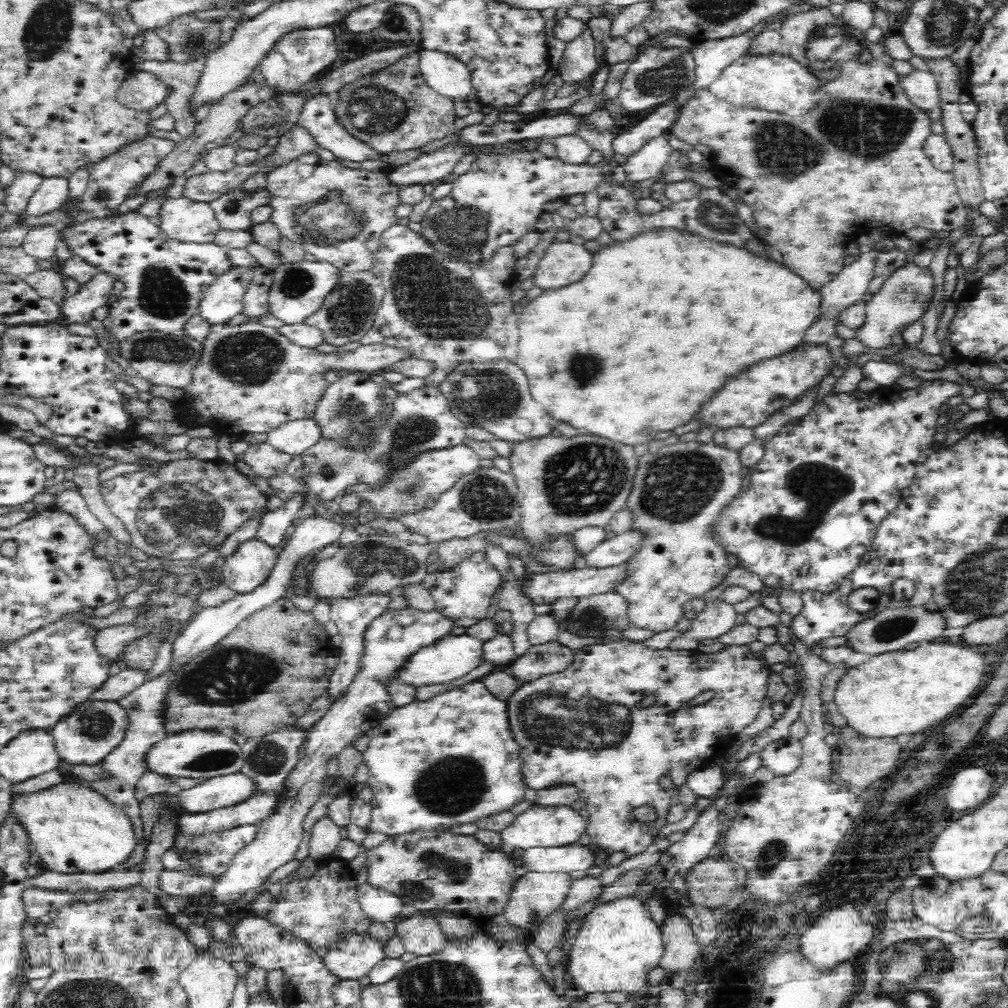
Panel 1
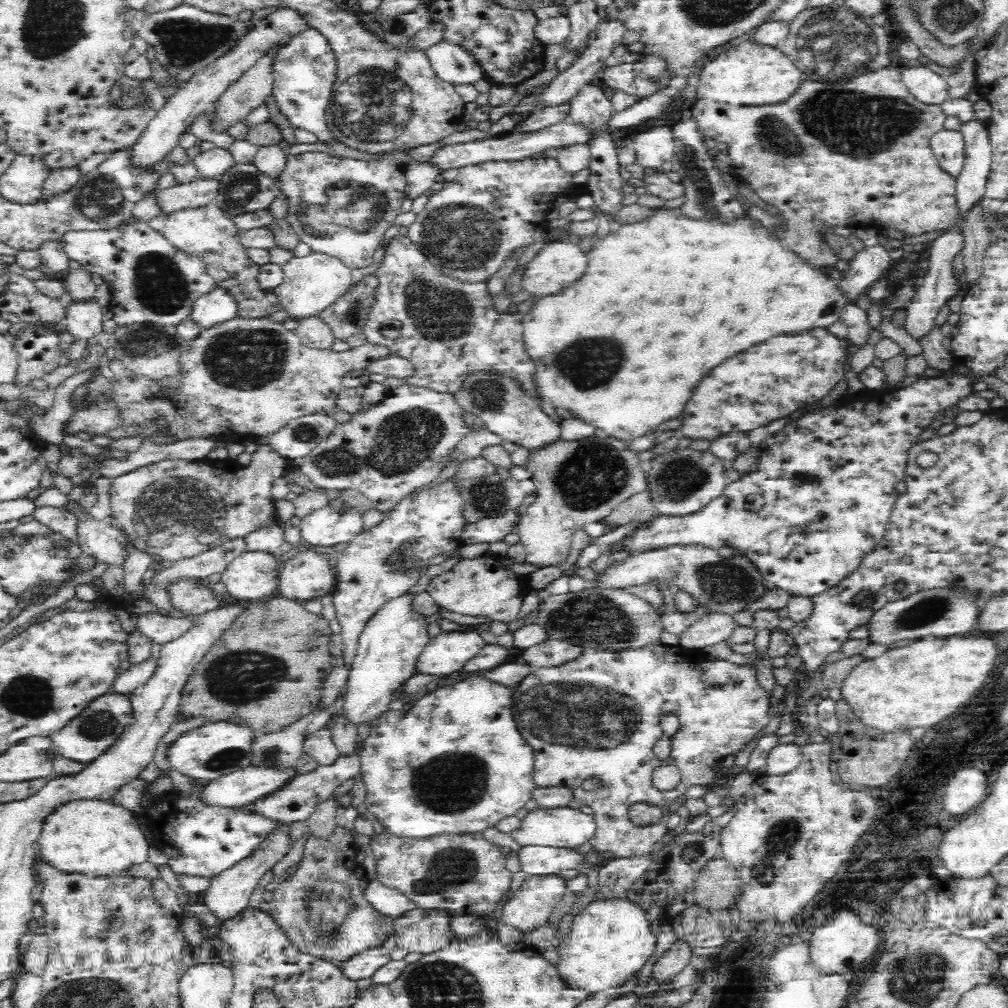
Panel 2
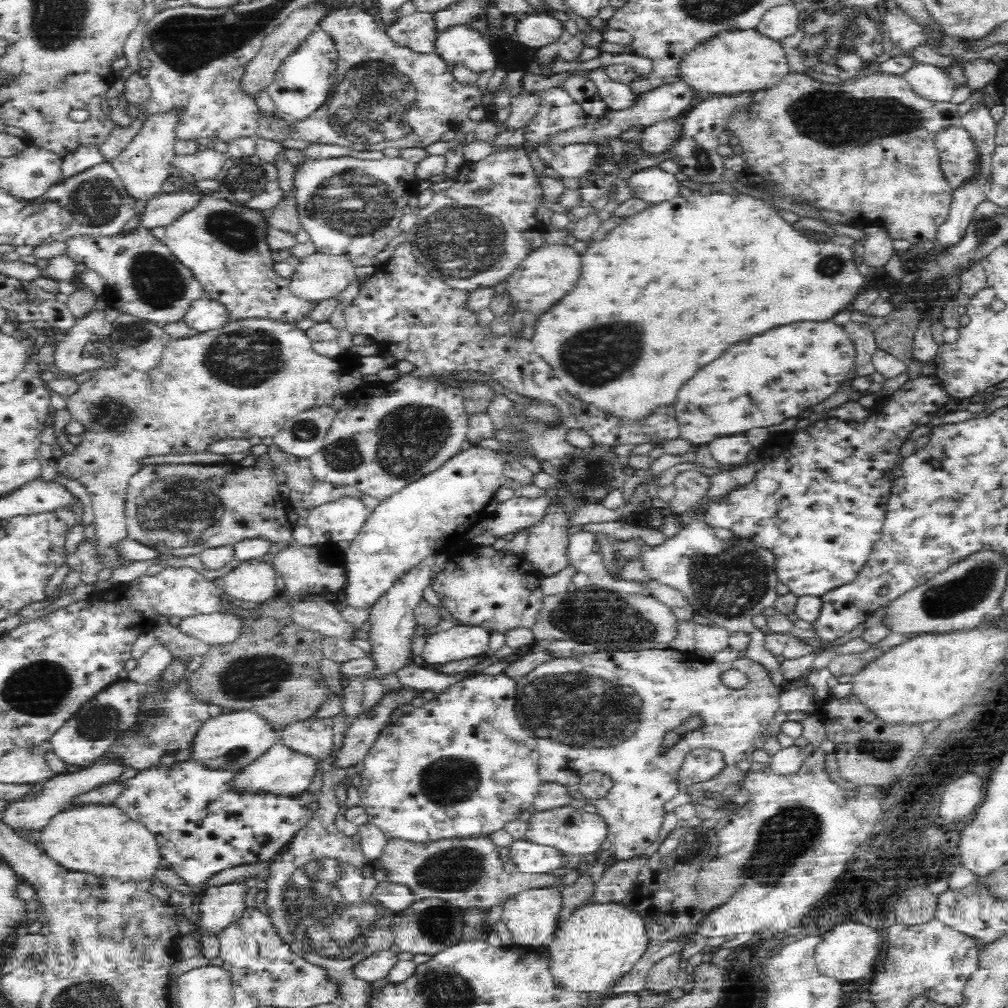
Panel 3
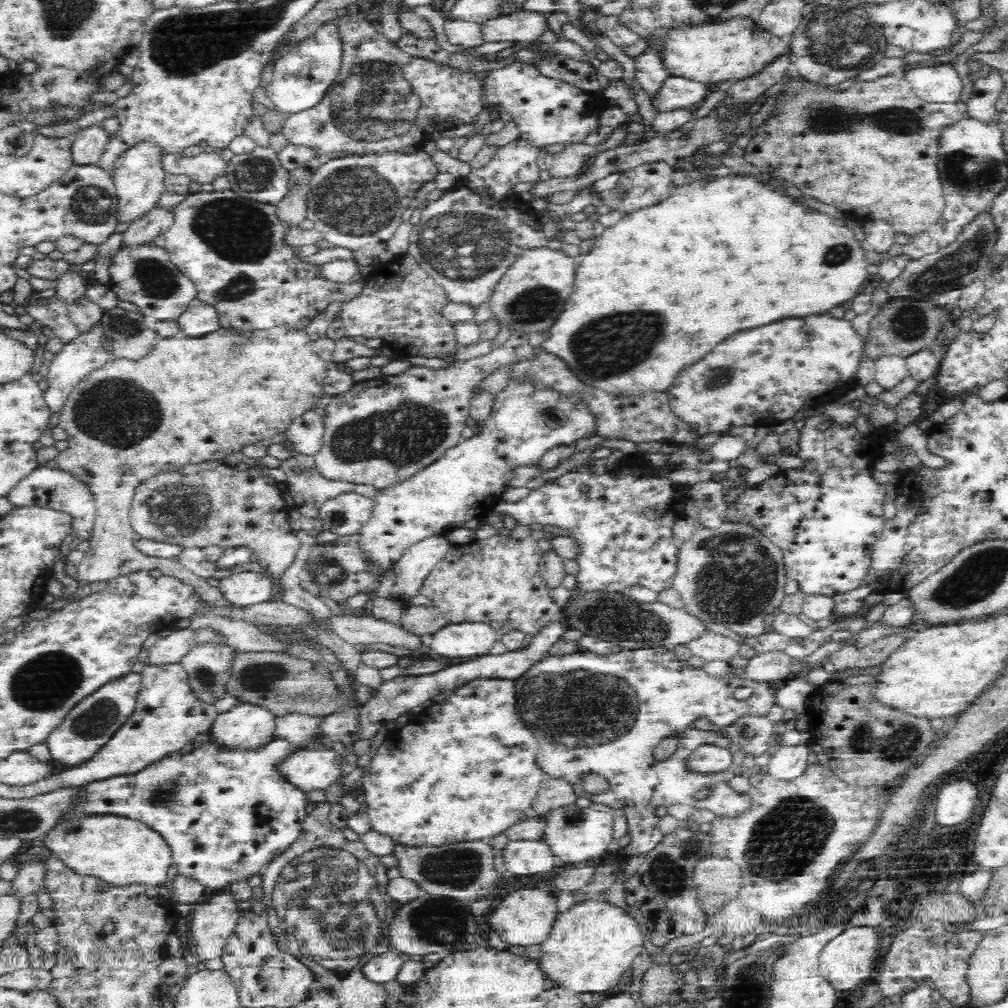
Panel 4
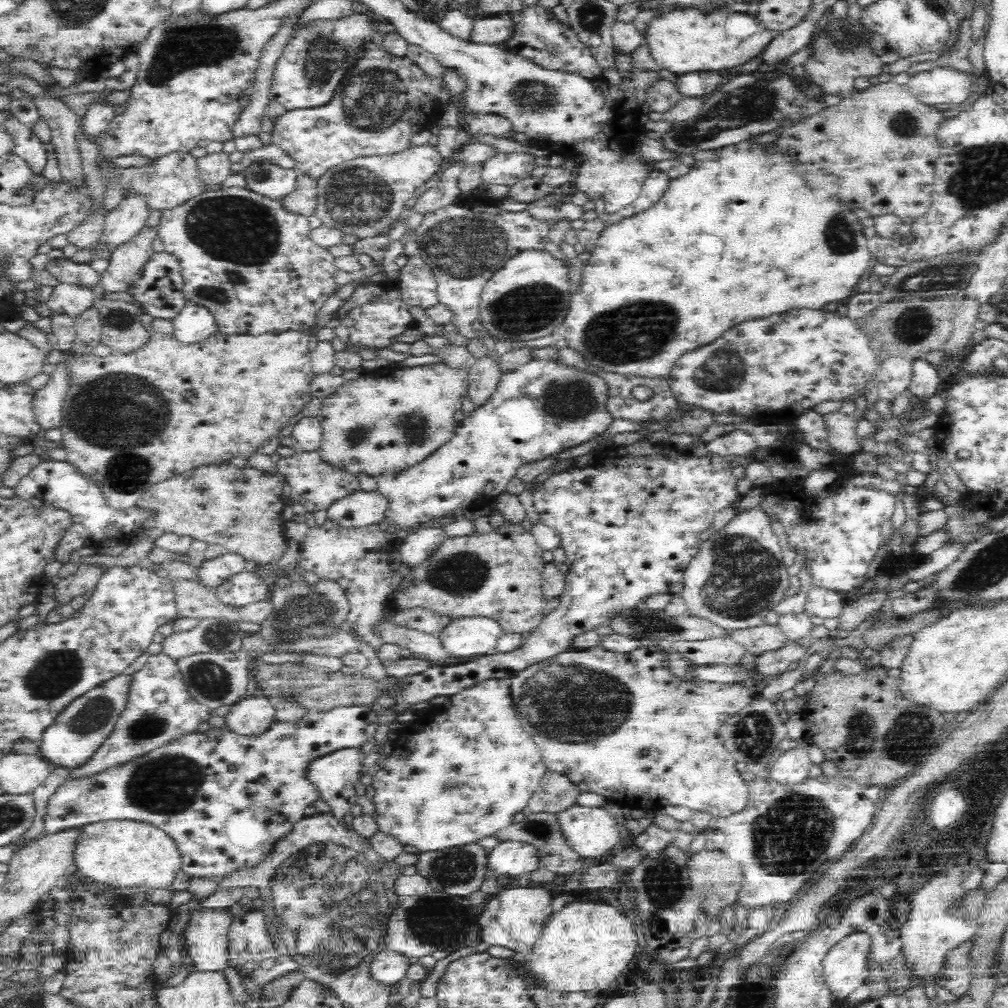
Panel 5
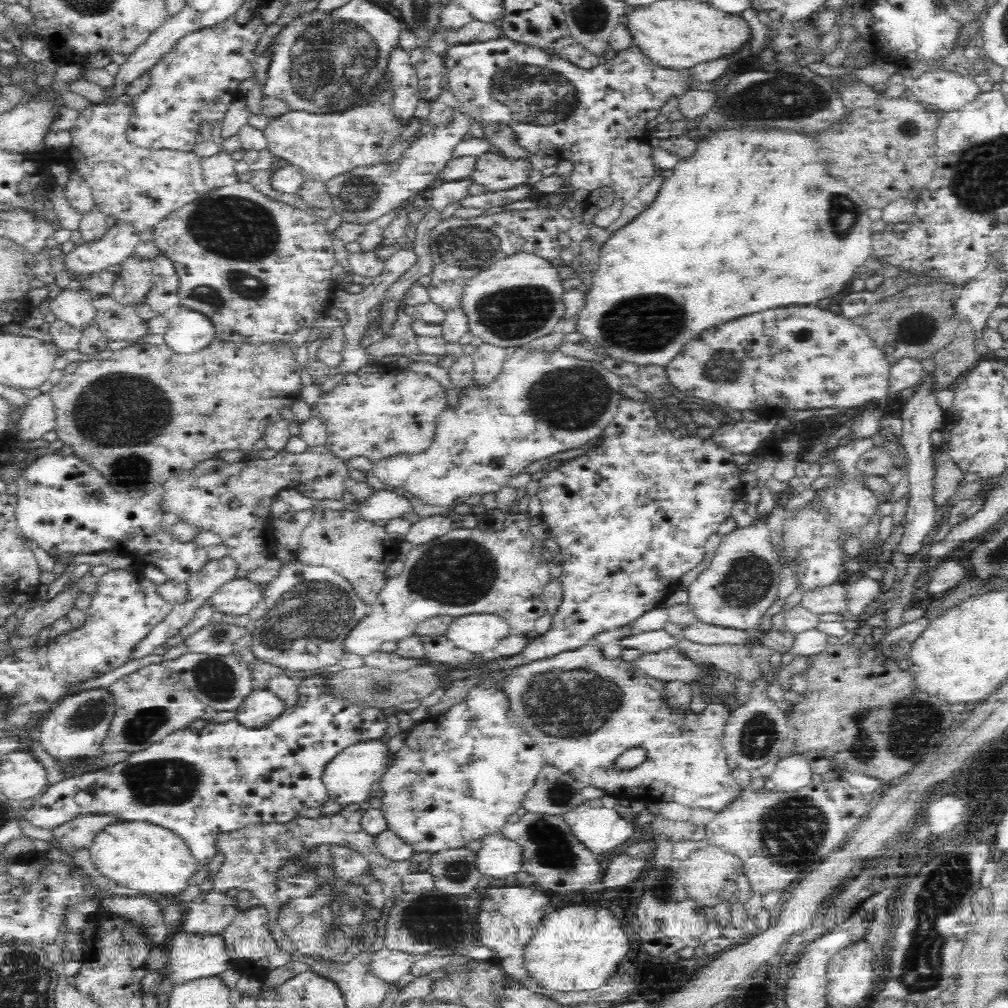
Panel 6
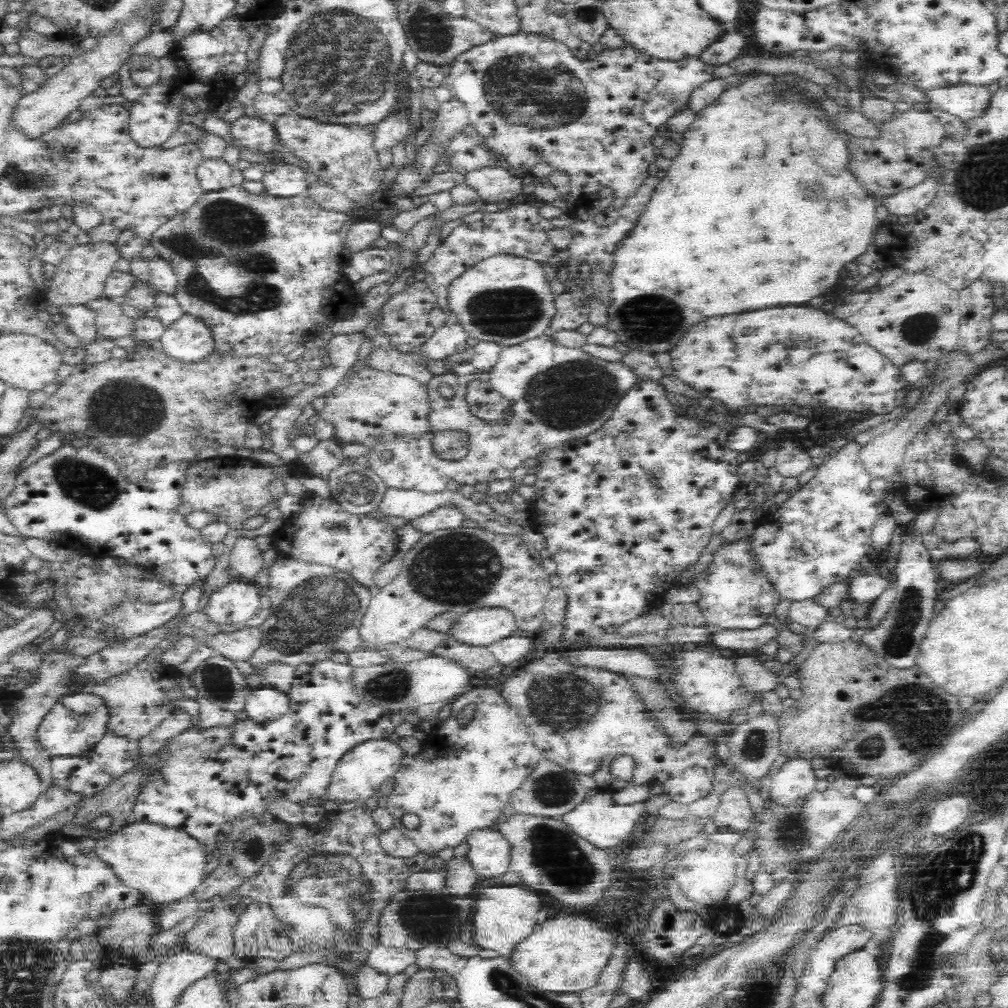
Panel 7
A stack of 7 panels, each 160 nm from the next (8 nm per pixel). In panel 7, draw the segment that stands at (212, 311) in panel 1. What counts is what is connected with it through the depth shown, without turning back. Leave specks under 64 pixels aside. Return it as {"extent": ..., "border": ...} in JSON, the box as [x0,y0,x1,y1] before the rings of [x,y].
{"extent":[159,314,215,364],"border":[[[183,314],[162,333],[159,346],[174,360],[196,364],[212,354],[215,340],[211,330],[200,319]]]}

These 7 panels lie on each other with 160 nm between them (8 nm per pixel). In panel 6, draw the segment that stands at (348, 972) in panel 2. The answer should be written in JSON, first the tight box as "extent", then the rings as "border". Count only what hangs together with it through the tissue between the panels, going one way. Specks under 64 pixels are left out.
{"extent":[370,947,415,984],"border":[[[384,947],[372,953],[370,957],[371,971],[378,979],[392,984],[404,974],[410,973],[415,959],[415,955]]]}

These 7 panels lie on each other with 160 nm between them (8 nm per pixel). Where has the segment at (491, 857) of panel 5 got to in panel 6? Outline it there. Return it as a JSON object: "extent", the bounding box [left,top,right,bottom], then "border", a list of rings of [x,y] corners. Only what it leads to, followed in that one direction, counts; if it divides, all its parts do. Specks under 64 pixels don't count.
{"extent":[475,832,522,878],"border":[[[501,832],[480,839],[482,848],[476,853],[475,863],[482,876],[506,878],[521,870],[522,847],[508,840]]]}

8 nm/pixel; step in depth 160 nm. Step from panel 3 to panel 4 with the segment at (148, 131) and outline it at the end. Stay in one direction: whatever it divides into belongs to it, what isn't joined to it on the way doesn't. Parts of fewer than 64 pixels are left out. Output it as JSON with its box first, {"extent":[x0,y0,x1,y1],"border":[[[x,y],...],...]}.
{"extent":[113,143,166,224],"border":[[[140,143],[122,154],[116,162],[113,183],[118,195],[118,204],[115,208],[118,224],[135,222],[136,218],[157,206],[158,199],[164,192],[163,180],[166,173],[162,167],[163,156],[154,144]]]}

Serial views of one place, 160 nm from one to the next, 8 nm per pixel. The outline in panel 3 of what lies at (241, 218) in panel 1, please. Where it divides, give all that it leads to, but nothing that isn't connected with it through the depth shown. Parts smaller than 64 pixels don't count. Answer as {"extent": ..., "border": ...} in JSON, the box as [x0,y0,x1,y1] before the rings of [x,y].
{"extent":[216,154,284,212],"border":[[[256,154],[248,158],[228,158],[216,180],[219,182],[218,195],[231,200],[234,204],[245,204],[263,212],[276,206],[284,196],[278,181],[278,168]]]}

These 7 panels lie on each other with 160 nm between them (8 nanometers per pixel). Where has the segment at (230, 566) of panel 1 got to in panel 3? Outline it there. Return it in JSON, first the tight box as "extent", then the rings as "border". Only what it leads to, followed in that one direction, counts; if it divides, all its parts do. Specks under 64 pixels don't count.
{"extent":[222,559,279,604],"border":[[[261,559],[238,565],[223,577],[222,590],[234,600],[264,604],[279,595],[276,589],[277,575],[272,566]]]}

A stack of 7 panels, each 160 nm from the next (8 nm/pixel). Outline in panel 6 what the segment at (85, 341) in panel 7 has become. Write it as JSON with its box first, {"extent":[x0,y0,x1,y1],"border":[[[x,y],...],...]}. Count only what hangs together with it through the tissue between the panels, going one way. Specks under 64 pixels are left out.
{"extent":[48,288,96,332],"border":[[[70,288],[57,291],[48,302],[48,308],[57,319],[84,332],[95,321],[96,309],[88,292],[74,292]]]}

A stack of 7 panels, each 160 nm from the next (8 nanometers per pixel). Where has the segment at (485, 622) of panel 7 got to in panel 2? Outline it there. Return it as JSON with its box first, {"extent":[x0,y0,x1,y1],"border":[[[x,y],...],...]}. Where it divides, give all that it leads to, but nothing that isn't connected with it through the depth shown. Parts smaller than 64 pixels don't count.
{"extent":[416,628,487,678],"border":[[[474,628],[462,632],[440,632],[430,639],[416,662],[416,672],[445,678],[461,676],[467,660],[487,646],[483,636]]]}

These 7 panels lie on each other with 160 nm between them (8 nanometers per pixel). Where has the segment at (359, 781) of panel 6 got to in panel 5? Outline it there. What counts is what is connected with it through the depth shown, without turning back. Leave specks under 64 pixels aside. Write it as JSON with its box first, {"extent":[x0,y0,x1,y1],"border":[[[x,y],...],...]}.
{"extent":[308,748,366,819],"border":[[[344,748],[314,760],[308,770],[308,780],[318,787],[321,798],[328,803],[330,812],[336,815],[336,819],[342,819],[358,802],[358,796],[361,793],[360,778],[364,770],[364,756],[366,754],[360,748]]]}

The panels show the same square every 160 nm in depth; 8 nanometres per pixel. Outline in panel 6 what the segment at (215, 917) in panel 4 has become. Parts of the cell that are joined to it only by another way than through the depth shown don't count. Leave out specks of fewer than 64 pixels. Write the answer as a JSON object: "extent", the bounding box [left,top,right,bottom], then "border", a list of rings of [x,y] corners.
{"extent":[162,930,232,991],"border":[[[179,930],[171,935],[170,941],[168,962],[162,968],[162,972],[165,973],[165,991],[172,990],[191,980],[216,976],[232,965],[222,936],[200,936]]]}

